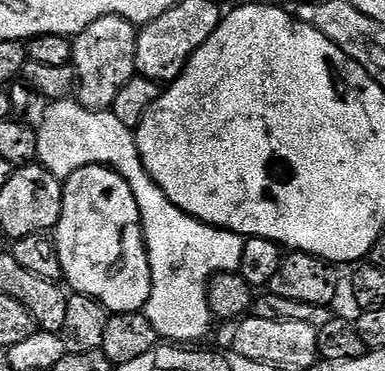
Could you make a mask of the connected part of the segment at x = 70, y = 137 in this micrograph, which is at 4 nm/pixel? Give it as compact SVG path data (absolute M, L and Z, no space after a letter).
M52 103L47 106L44 118L36 129L39 164L53 173L55 177L67 179L87 165L102 165L120 174L121 179L132 187L132 193L140 203L140 219L144 227L144 244L148 247L148 262L152 272L152 294L142 312L154 323L157 338L168 343L200 343L214 322L214 314L208 306L208 287L213 277L239 270L242 263L245 238L229 229L217 229L206 225L197 217L183 213L154 183L152 176L140 158L133 130L121 123L111 111L86 109L79 103Z

